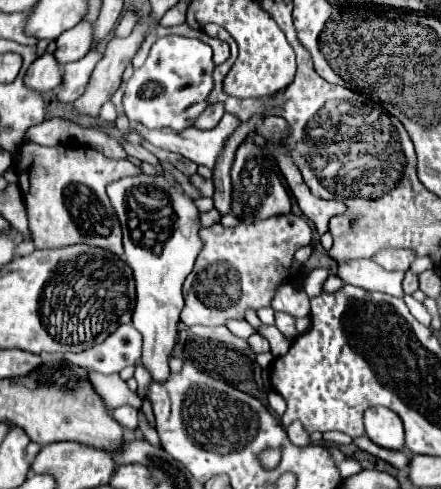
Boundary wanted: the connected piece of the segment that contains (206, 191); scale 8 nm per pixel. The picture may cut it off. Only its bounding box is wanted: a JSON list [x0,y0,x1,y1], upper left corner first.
[191,175,213,197]

